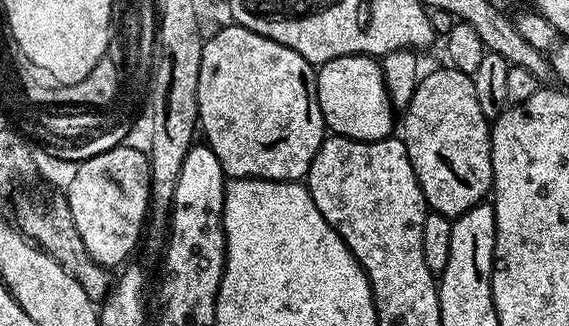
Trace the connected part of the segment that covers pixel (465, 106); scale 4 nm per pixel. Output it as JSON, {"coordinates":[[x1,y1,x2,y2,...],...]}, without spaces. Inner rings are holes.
{"coordinates":[[443,67,434,69,429,76,424,74,419,77,413,97,402,112,402,139,408,151,410,166,414,166,414,174,420,183,425,205,438,215,455,218,466,214,491,193,492,133,490,121,483,116,482,109,478,106,473,77,454,67]]}

